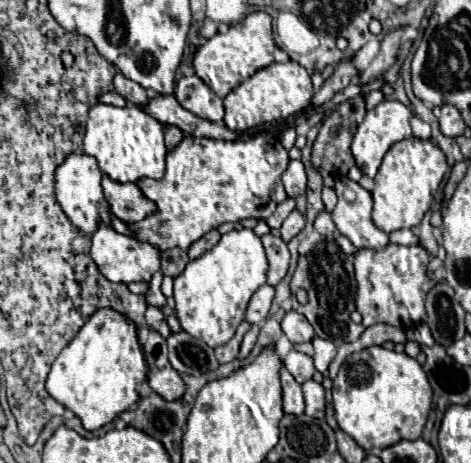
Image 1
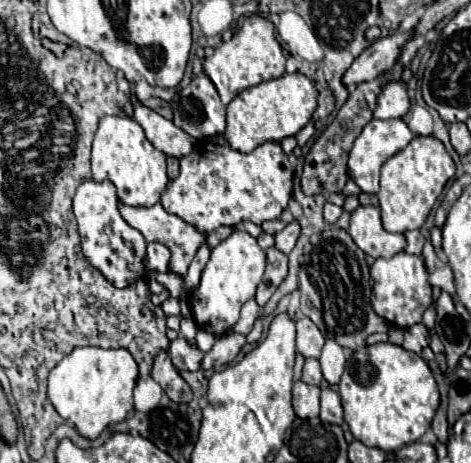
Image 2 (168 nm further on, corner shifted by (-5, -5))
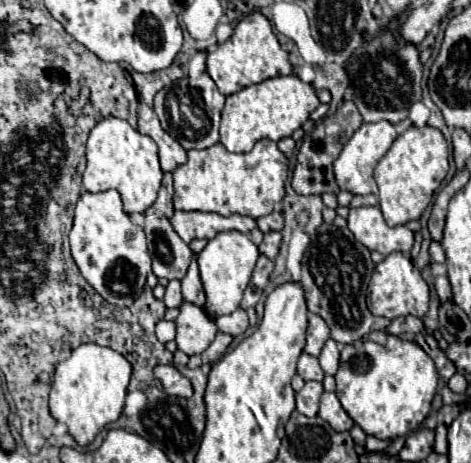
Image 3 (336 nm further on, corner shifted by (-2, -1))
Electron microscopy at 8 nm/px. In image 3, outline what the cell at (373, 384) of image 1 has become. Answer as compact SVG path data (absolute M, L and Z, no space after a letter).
M370 332L362 340L344 346L334 378L342 408L368 436L380 440L392 440L418 430L432 408L438 386L432 358L418 344L386 332Z

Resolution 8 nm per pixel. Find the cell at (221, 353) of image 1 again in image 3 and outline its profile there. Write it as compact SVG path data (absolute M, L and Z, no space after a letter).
M218 332L216 338L214 338L214 342L206 348L206 352L202 352L202 362L210 362L210 364L212 364L212 362L220 360L220 358L226 354L230 342L232 342L232 336L230 336L230 334Z

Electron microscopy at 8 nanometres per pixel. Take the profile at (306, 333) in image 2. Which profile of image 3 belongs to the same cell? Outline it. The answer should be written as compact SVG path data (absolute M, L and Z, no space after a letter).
M308 314L308 330L306 330L304 352L310 356L318 356L328 338L330 338L330 332L326 328L326 322L320 316Z

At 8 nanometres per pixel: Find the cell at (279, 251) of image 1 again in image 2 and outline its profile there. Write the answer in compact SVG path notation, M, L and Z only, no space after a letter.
M269 248L263 282L257 286L257 294L255 294L259 306L265 306L265 302L273 296L273 292L277 290L277 286L283 282L285 276L287 276L287 256L277 248Z

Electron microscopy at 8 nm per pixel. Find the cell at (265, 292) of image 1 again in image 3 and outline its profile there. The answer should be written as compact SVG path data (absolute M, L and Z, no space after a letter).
M238 308L238 310L234 310L234 312L228 314L228 316L218 316L216 326L218 326L220 332L232 334L232 336L244 334L246 328L248 328L248 316L246 316L246 310L244 310L244 308Z

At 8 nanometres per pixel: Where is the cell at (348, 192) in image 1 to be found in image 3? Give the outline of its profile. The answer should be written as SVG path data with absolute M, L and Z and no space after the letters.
M376 206L350 208L348 228L360 244L368 250L378 250L384 256L396 250L408 252L414 244L414 234L406 226L386 226L382 212Z

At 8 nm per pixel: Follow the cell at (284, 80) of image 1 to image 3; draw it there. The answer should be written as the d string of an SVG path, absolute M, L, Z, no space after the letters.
M296 74L276 76L260 84L252 84L226 98L220 122L220 142L230 152L250 152L252 146L262 138L278 142L284 136L292 136L292 132L308 120L310 112L318 104L320 100L314 88L304 84Z

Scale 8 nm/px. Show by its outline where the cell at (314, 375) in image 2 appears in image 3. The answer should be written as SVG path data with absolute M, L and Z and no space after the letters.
M302 354L300 360L298 360L298 374L304 378L304 380L316 380L316 382L322 382L324 378L324 372L318 364L318 358L310 356L310 354Z

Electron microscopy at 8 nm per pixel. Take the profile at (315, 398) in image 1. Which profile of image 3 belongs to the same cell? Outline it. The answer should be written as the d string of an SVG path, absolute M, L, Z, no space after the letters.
M324 392L322 394L322 400L320 400L320 412L318 412L320 418L324 418L334 430L338 432L344 432L344 430L350 430L352 428L352 418L344 412L340 400L336 398L334 392Z

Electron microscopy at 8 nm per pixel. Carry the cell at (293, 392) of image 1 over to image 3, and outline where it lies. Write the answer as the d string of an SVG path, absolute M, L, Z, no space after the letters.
M306 382L300 392L296 392L296 410L304 416L316 416L318 414L318 402L324 388L320 382Z

